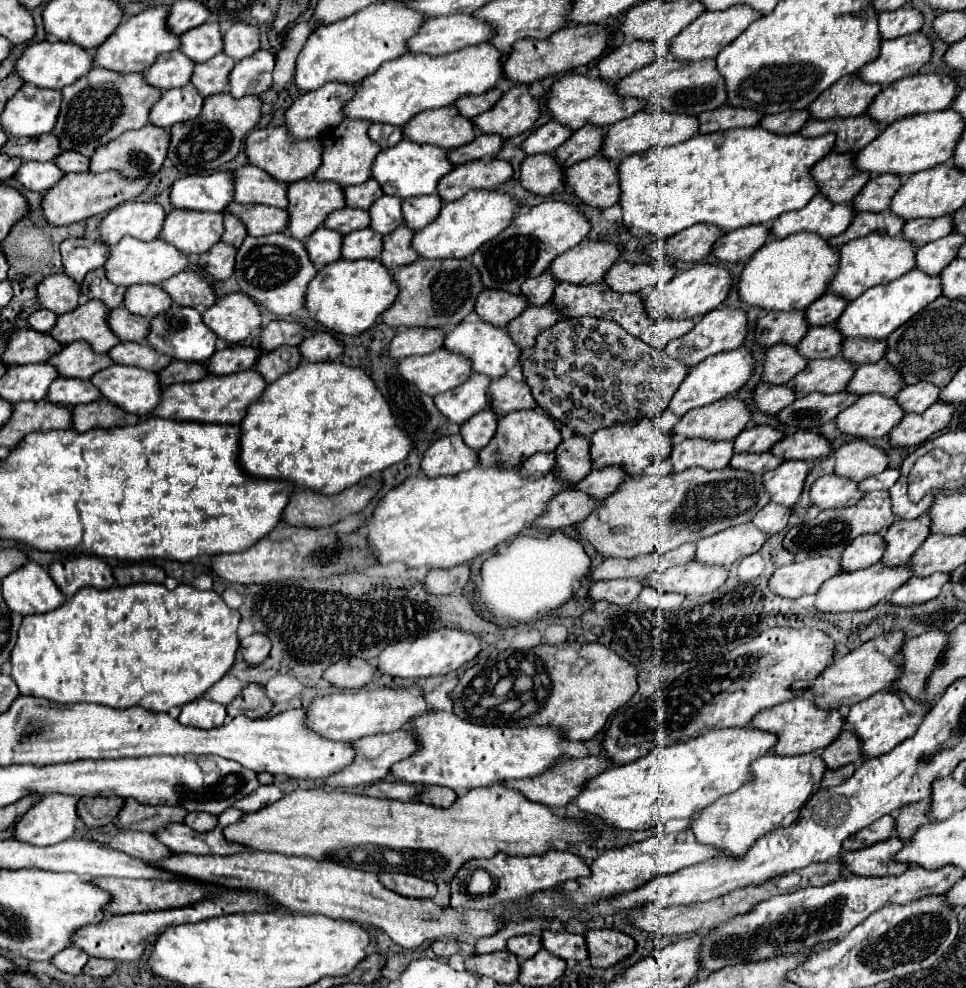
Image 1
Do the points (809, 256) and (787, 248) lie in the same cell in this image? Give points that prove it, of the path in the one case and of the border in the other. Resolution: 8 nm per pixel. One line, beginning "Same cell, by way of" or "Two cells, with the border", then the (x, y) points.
Same cell, by way of (807, 258)

